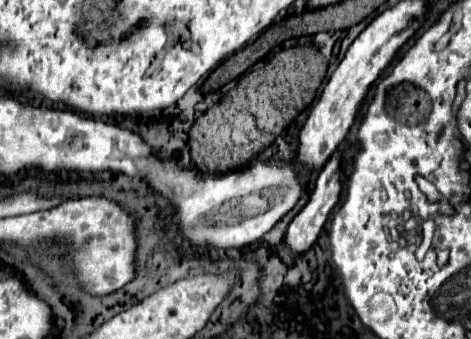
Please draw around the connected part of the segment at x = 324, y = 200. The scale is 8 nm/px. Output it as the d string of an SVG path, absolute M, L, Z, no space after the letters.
M337 150L329 162L321 168L315 190L305 208L293 218L287 230L287 246L293 252L305 252L319 236L331 210L339 202L341 184L341 150Z

